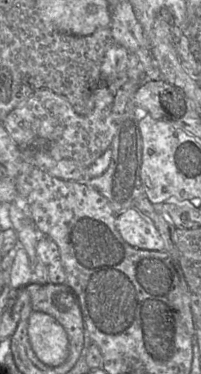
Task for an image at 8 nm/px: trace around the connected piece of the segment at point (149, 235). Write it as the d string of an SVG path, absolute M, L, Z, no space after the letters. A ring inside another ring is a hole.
M131 207L117 214L116 228L129 245L144 249L164 251L165 244L153 220Z

